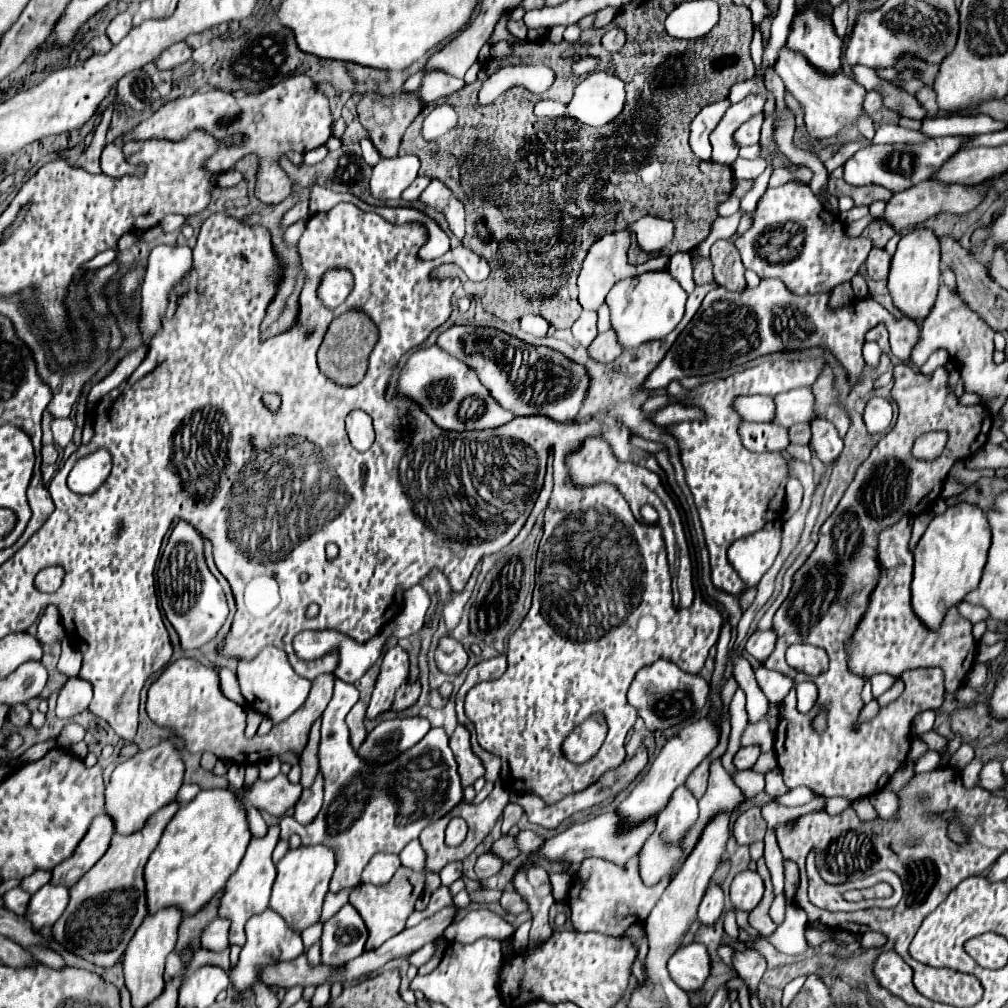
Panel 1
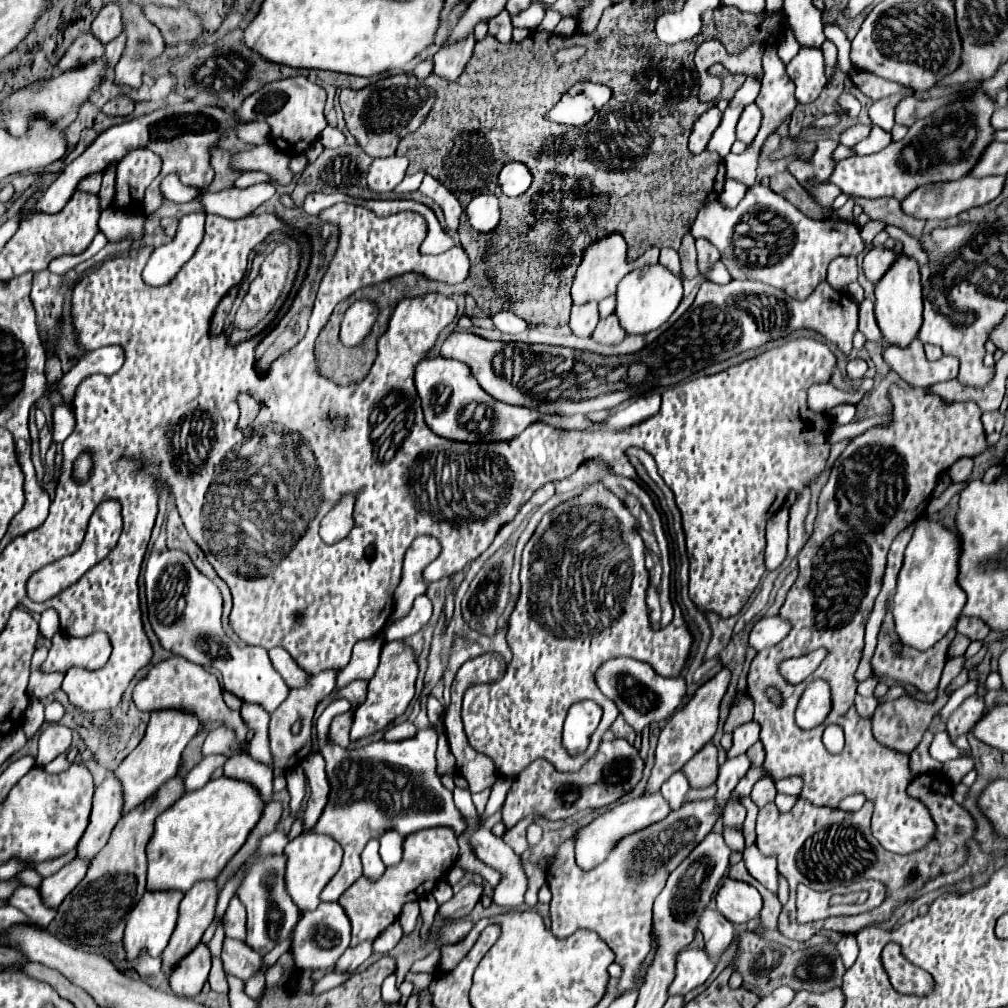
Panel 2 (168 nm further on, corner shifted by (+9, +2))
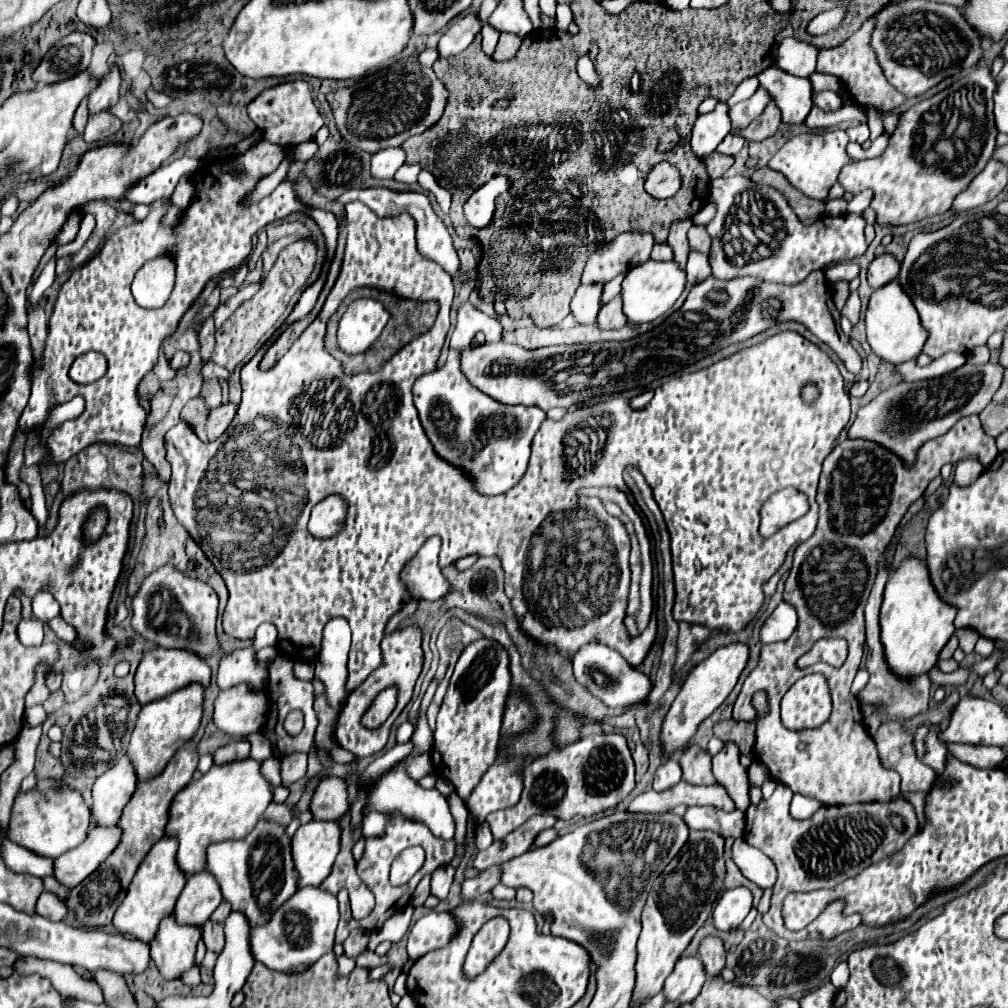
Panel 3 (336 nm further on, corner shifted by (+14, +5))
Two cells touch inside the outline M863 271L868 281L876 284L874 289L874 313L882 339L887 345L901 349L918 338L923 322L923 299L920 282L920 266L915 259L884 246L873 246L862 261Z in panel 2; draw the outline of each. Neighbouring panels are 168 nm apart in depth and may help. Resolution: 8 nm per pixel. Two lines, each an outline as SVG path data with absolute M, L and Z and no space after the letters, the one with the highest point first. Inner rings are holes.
M873 246L873 249L866 252L862 261L863 271L868 281L879 283L879 280L892 268L899 253L884 246Z
M899 253L892 268L888 269L884 277L876 283L874 289L874 313L882 339L887 345L895 345L901 349L918 338L923 322L923 299L920 282L920 266L915 259Z

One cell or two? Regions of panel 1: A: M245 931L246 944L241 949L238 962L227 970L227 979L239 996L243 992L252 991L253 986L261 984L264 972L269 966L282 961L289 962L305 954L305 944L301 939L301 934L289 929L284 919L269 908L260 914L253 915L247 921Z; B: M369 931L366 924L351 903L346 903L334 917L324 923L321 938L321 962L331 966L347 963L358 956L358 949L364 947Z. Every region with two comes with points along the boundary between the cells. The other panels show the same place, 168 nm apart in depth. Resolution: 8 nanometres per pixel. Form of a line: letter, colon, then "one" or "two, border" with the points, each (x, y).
A: one
B: one

